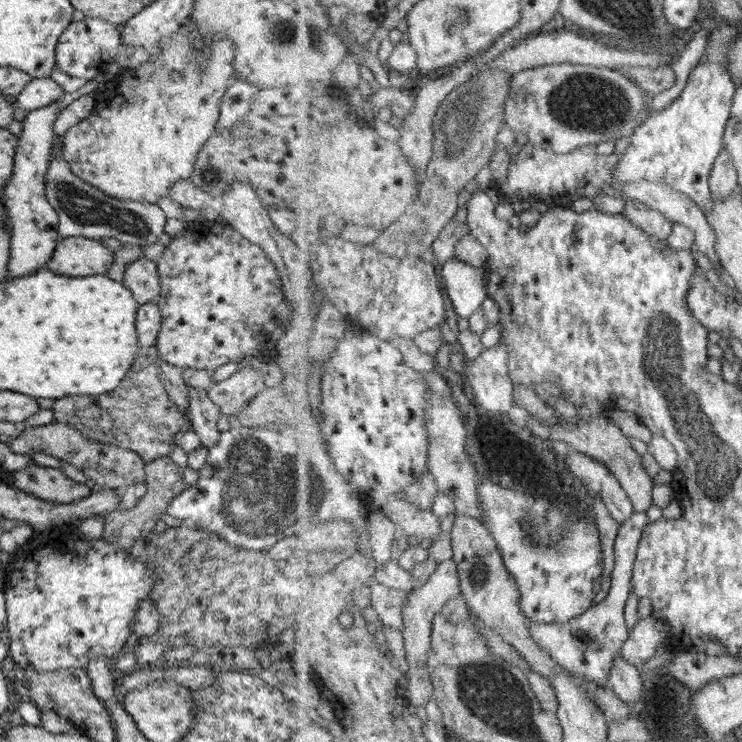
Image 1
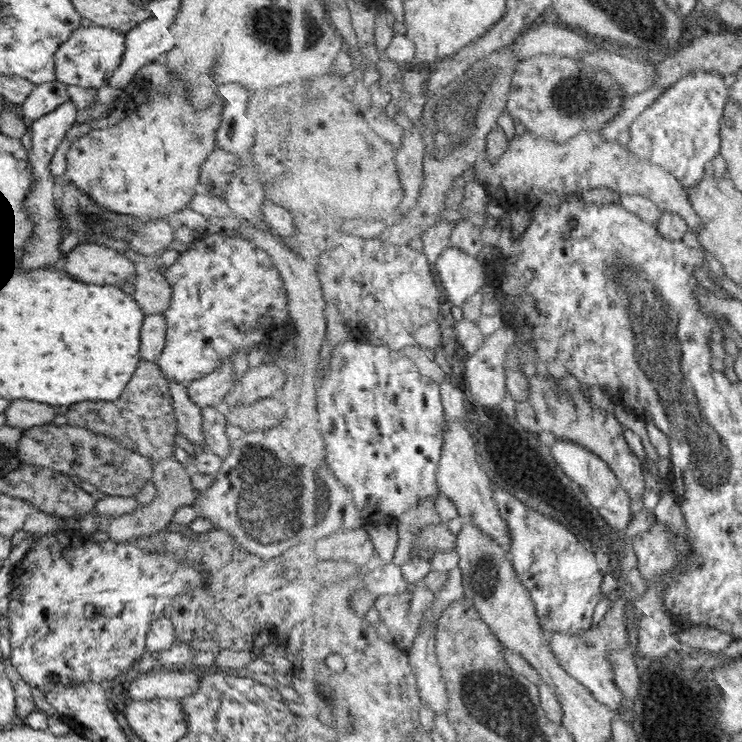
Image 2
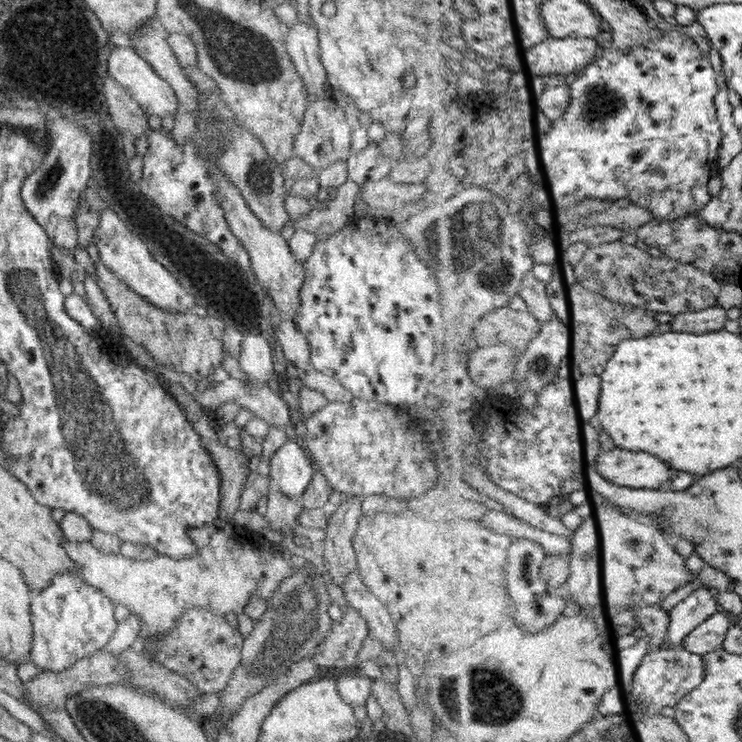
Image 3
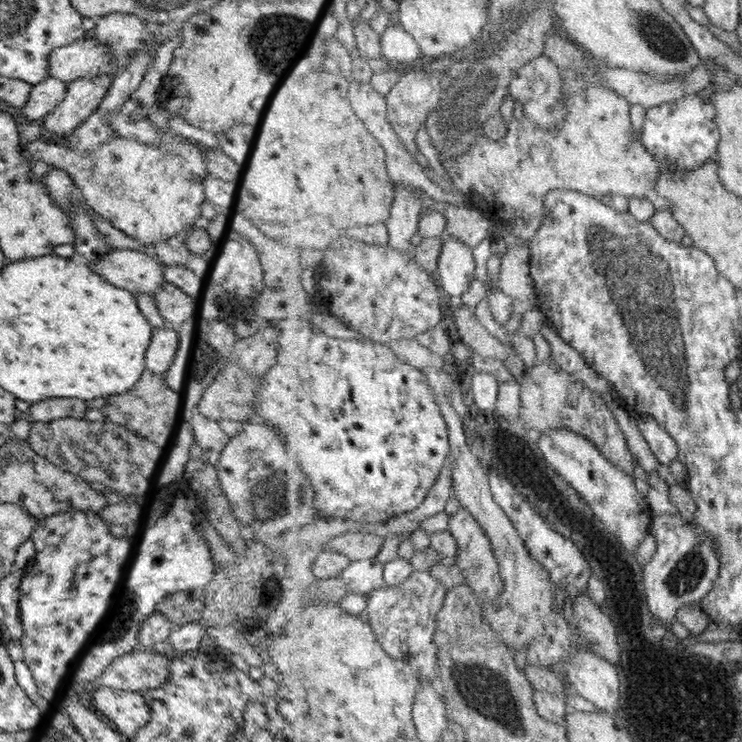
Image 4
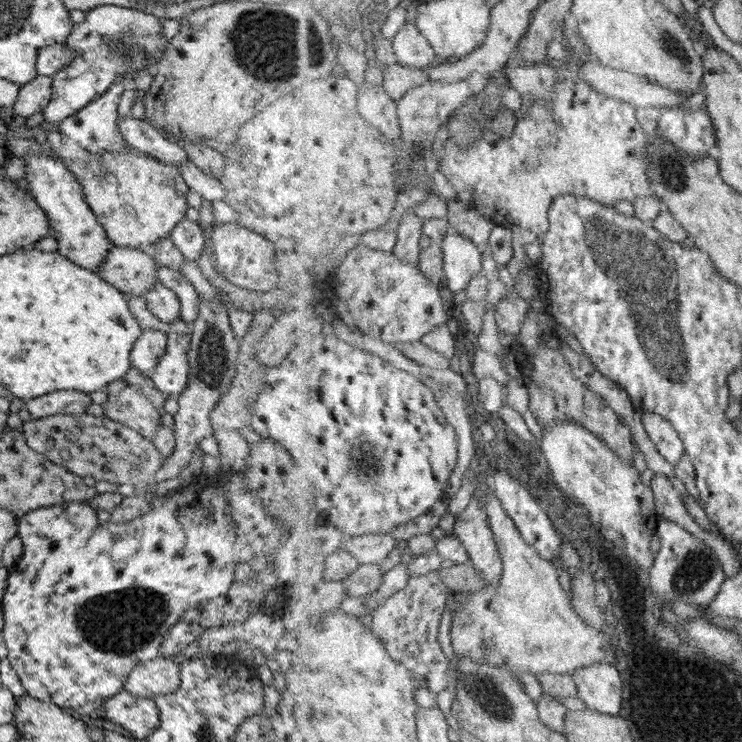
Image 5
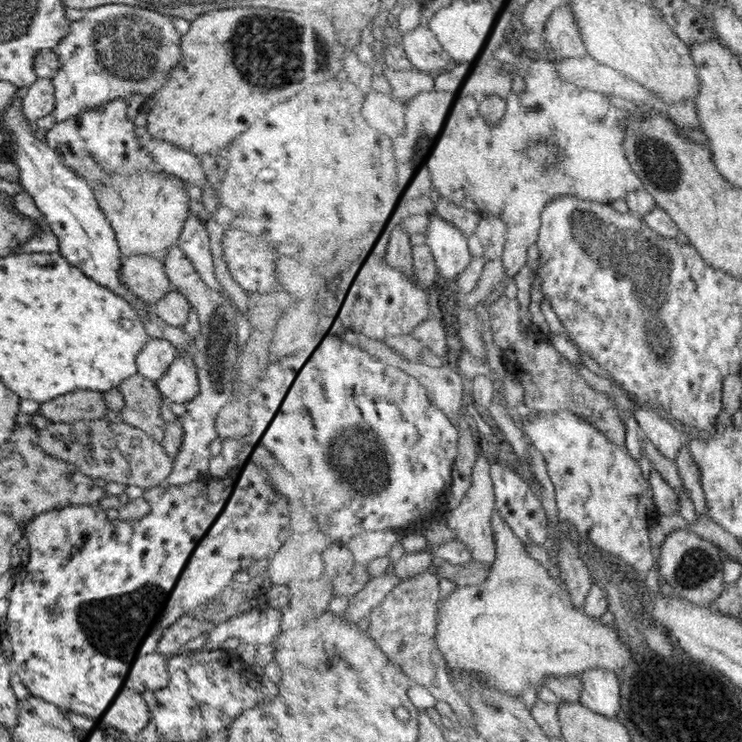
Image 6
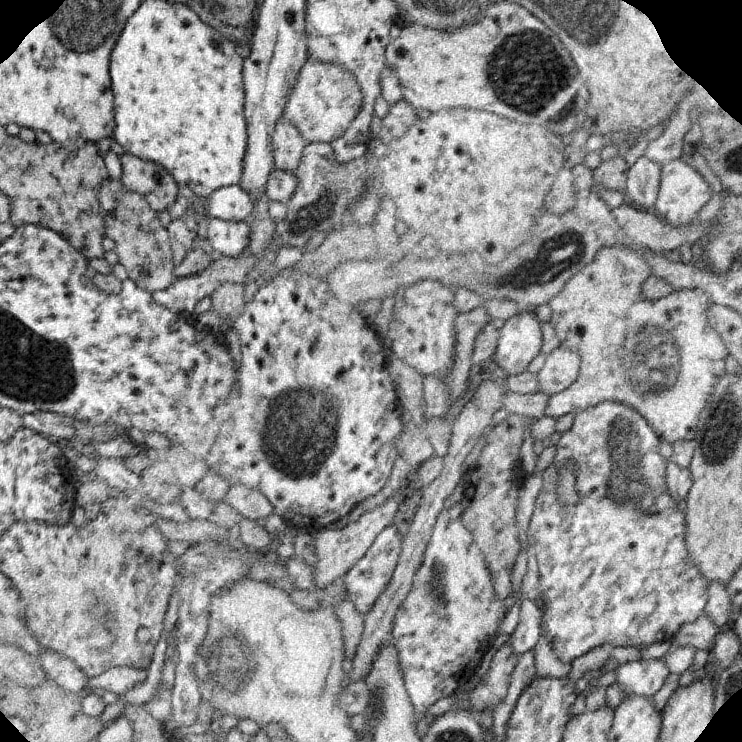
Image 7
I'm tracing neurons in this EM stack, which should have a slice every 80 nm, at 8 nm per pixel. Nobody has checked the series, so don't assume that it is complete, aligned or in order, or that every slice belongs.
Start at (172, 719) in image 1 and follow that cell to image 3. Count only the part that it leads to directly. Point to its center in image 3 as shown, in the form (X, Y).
(566, 15)

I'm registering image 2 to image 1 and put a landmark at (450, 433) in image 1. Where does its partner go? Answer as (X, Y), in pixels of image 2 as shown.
(456, 440)

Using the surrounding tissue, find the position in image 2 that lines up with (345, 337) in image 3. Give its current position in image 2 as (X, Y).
(408, 412)

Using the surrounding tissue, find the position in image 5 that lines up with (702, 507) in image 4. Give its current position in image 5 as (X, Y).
(704, 508)

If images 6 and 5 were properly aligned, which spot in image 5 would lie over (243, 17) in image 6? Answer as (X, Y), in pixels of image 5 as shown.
(239, 15)

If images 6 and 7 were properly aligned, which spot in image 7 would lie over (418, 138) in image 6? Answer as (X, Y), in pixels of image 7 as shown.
(570, 235)

